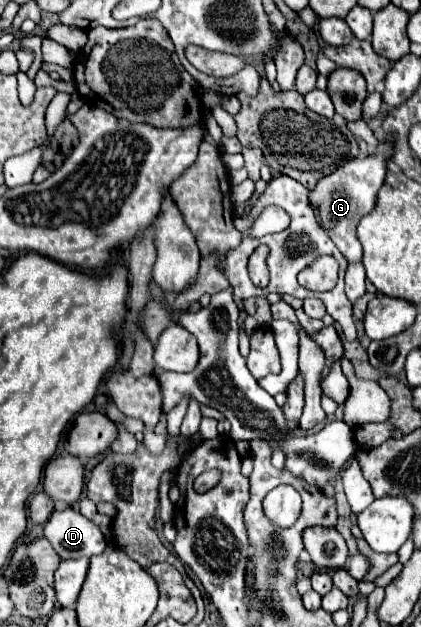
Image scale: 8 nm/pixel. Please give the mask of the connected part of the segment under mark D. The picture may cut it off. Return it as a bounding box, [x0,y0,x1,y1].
[44,507,108,559]

